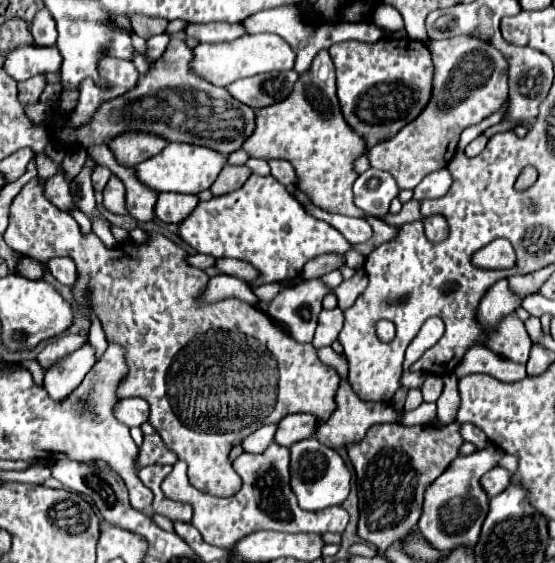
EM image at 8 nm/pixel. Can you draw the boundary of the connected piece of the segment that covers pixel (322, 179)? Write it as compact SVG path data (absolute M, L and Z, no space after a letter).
M321 50L313 58L311 68L299 74L293 92L285 100L255 110L255 130L245 140L243 150L253 158L289 160L297 172L299 188L307 192L321 210L355 218L365 216L365 212L353 204L351 192L357 180L357 174L353 174L353 158L361 154L363 142L341 118L335 96L335 66L327 50Z

